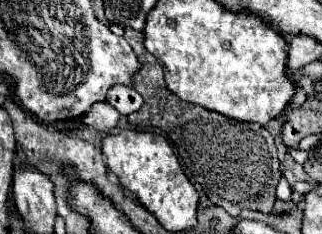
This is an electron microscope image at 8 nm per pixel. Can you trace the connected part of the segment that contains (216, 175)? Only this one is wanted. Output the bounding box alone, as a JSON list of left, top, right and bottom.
[123,27,281,217]

